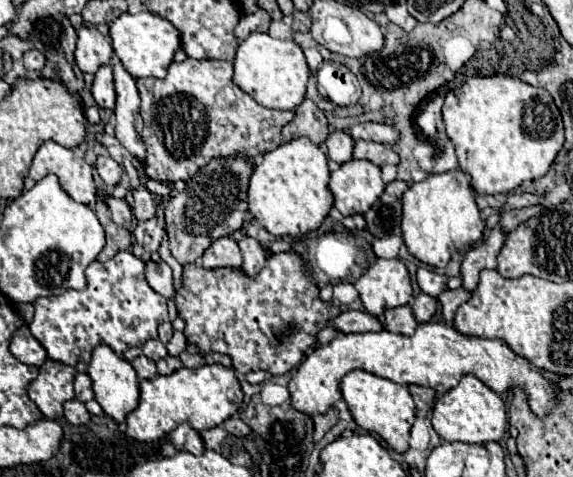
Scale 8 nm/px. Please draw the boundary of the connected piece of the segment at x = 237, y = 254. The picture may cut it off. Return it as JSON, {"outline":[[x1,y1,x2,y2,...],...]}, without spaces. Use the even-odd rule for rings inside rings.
{"outline":[[231,237,217,239,201,257,203,267,233,267,239,269,243,259,237,243]]}

